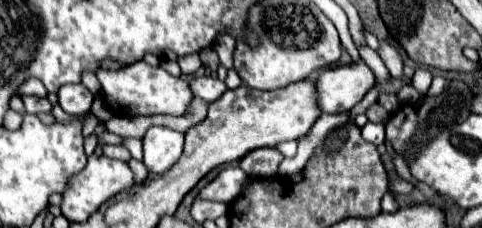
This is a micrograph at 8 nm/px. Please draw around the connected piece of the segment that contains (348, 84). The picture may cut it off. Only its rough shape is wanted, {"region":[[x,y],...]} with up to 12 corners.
{"region":[[362,60],[322,70],[324,114],[350,112],[376,78]]}

